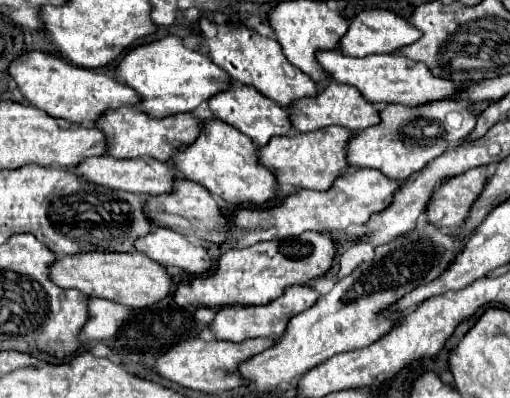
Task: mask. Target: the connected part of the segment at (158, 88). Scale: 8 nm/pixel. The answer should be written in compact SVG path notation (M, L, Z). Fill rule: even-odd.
M166 37L166 39L160 39L160 41L148 43L148 45L128 49L122 55L122 61L120 61L116 71L118 71L118 77L128 87L138 91L138 95L142 97L142 101L140 101L142 111L146 111L152 117L168 117L168 115L178 115L178 113L192 113L202 101L208 101L210 97L226 91L230 87L230 83L232 83L230 75L222 67L214 65L208 55L202 55L200 51L194 51L194 49L186 47L184 39L180 39L180 37Z

